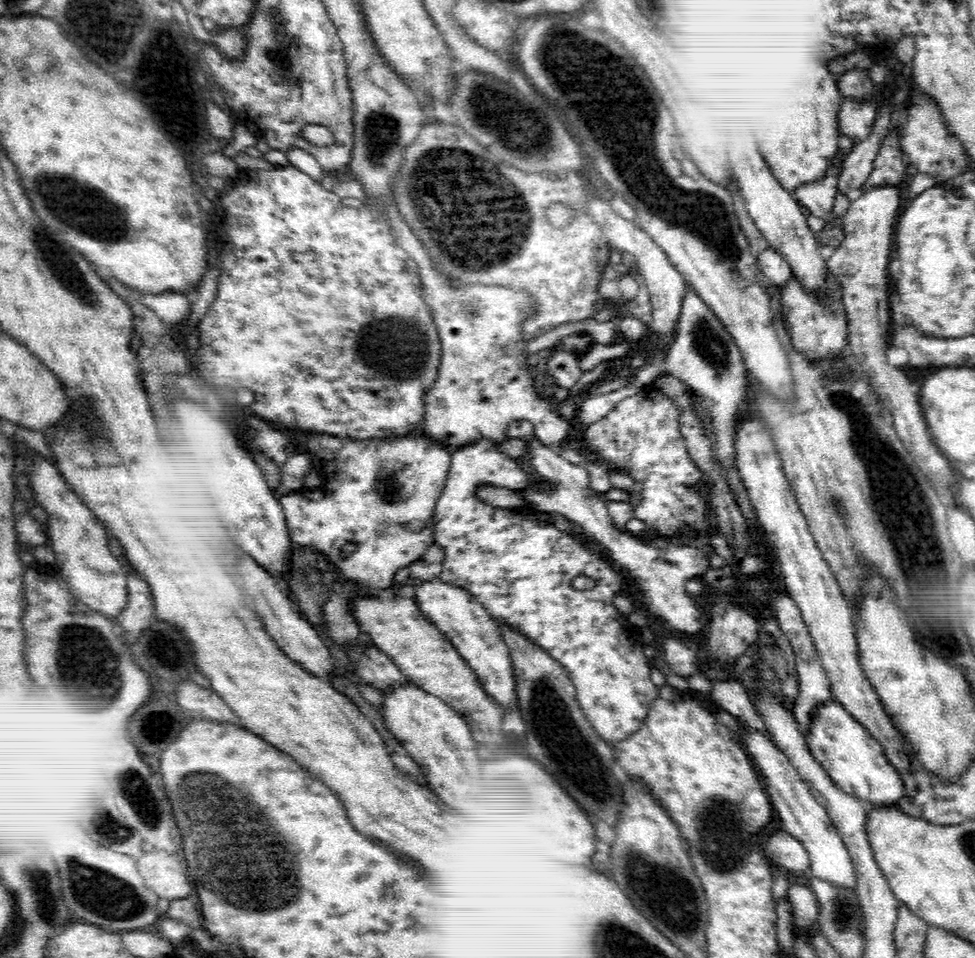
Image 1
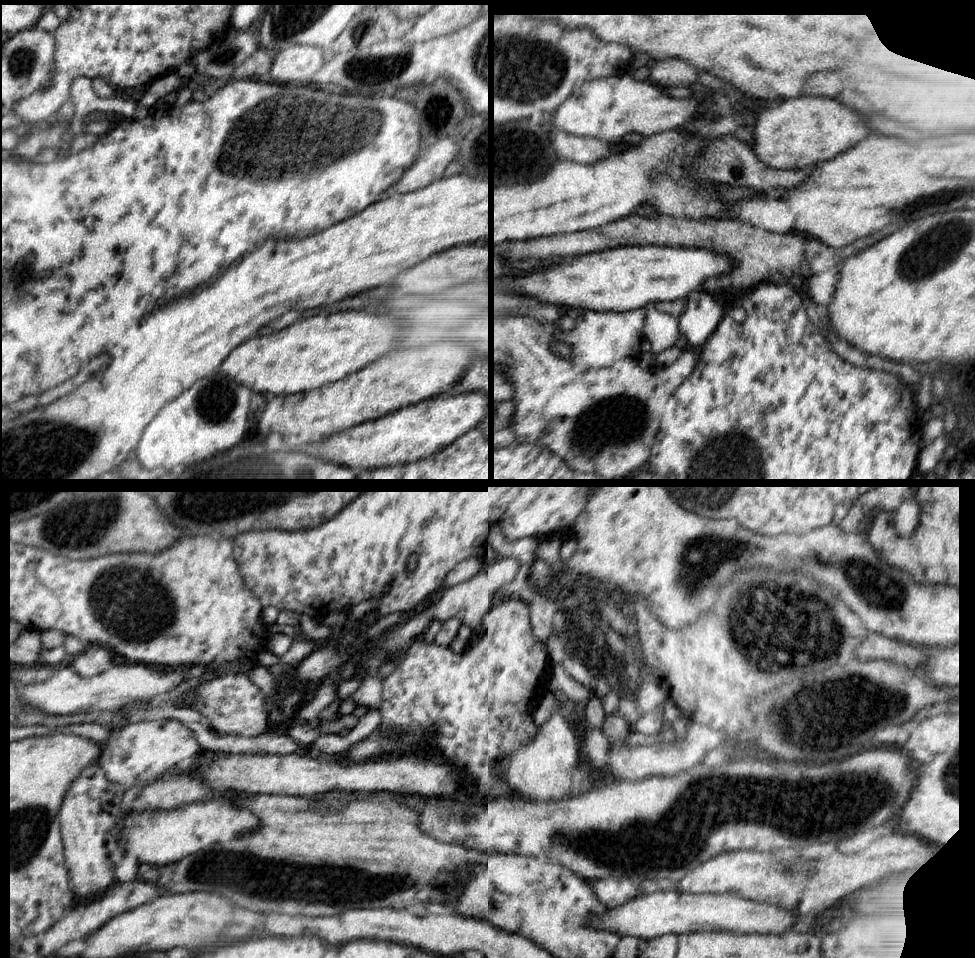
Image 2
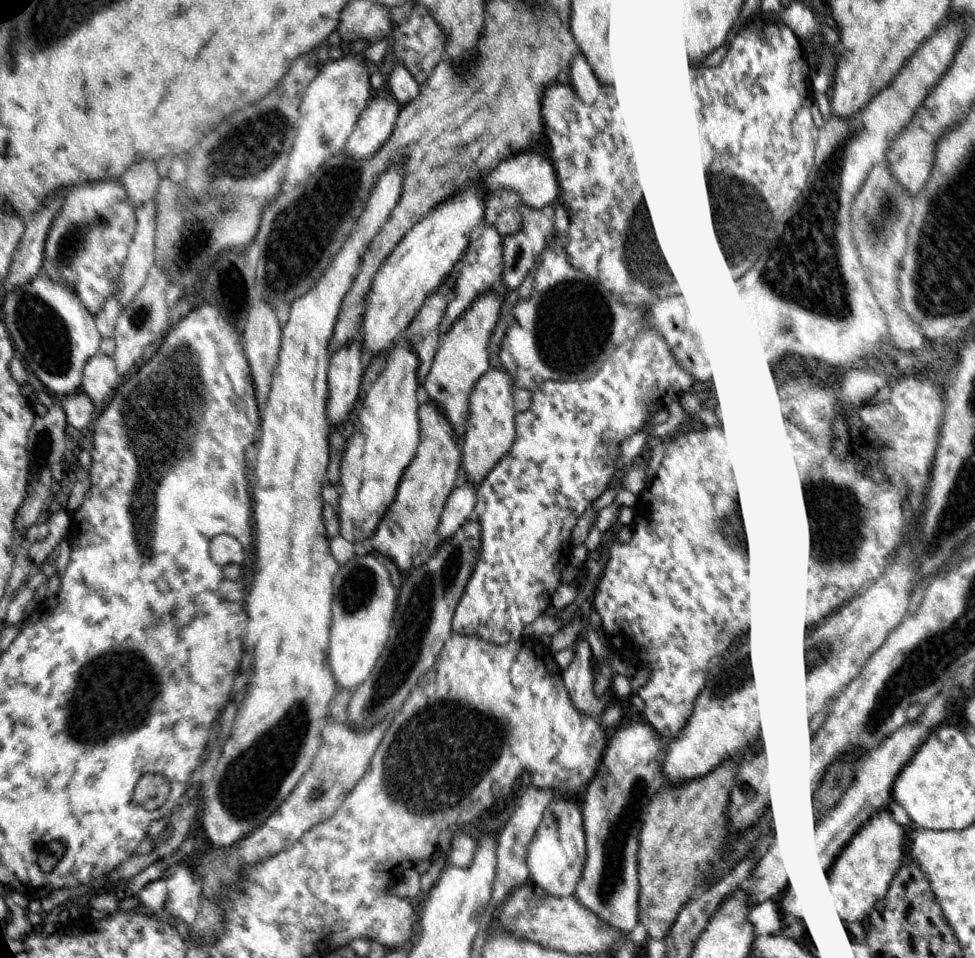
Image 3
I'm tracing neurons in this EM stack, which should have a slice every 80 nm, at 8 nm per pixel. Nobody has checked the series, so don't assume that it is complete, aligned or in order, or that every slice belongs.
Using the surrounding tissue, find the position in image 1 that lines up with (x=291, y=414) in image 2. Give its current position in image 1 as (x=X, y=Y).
(x=482, y=723)

